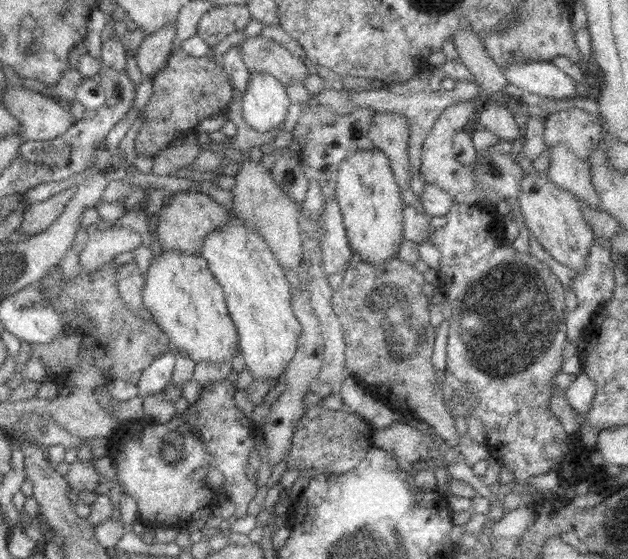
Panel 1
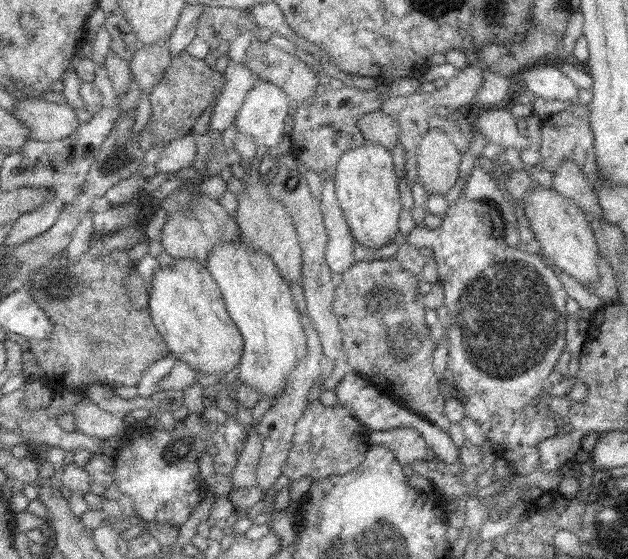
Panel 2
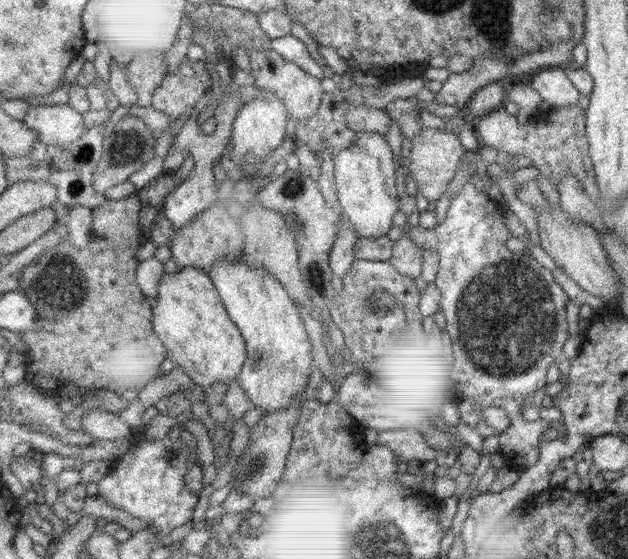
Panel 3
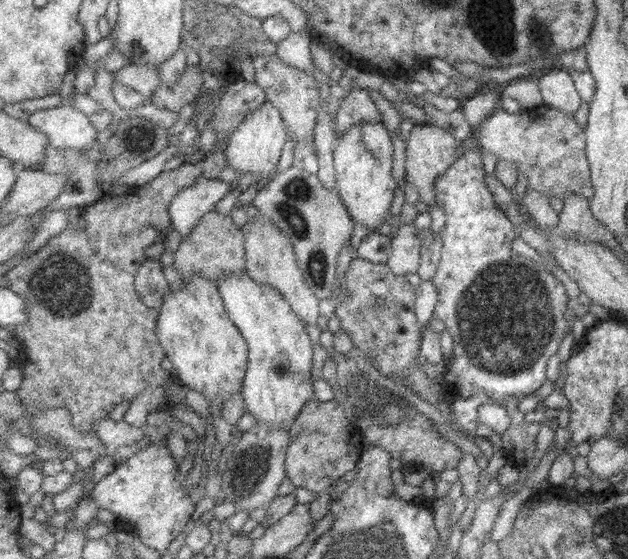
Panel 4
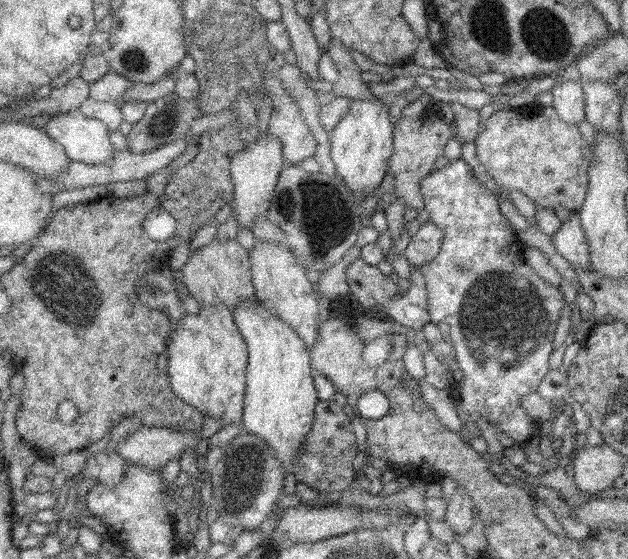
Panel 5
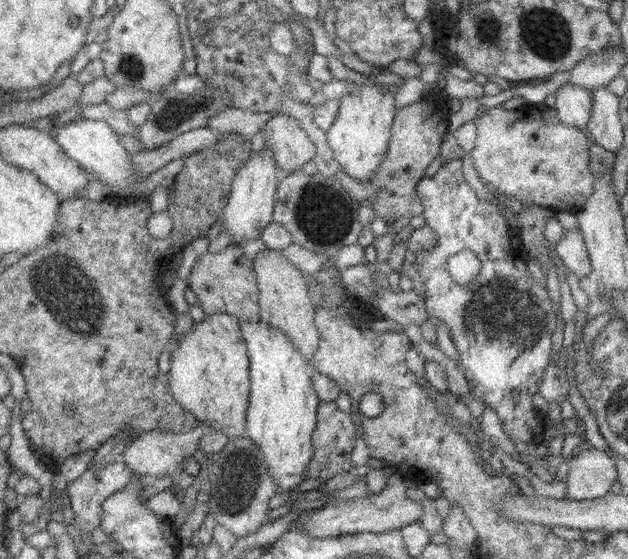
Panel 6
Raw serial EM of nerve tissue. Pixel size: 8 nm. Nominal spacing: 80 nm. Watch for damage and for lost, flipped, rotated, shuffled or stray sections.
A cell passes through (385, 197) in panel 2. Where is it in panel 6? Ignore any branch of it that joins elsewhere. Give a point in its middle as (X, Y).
(358, 139)

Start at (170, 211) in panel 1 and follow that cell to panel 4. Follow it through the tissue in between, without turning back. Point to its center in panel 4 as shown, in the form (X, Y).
(217, 248)

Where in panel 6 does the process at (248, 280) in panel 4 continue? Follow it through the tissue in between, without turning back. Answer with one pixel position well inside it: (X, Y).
(284, 407)

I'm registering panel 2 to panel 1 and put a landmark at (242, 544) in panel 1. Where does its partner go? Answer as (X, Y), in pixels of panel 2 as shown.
(242, 544)

